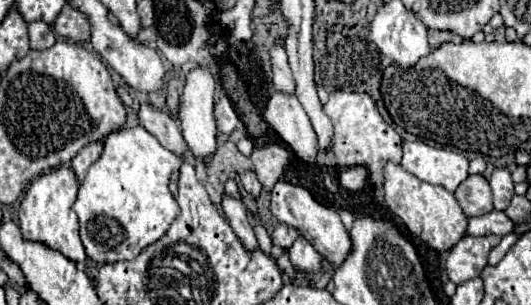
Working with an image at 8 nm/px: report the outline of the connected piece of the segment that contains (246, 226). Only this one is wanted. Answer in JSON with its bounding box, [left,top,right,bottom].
[223,196,259,252]

